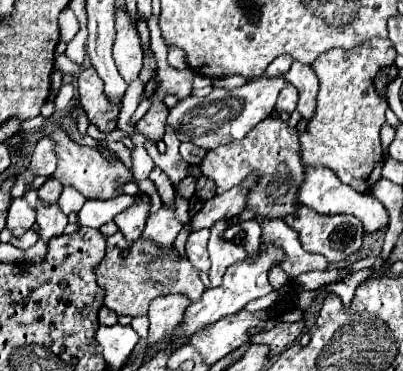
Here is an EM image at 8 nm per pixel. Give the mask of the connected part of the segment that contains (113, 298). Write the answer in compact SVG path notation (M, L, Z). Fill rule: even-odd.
M120 232L106 238L106 256L98 264L96 276L98 284L106 290L106 308L132 318L146 316L150 302L158 296L184 294L190 302L196 302L196 298L206 290L196 268L188 260L182 260L174 248L162 248L148 240L128 242Z

